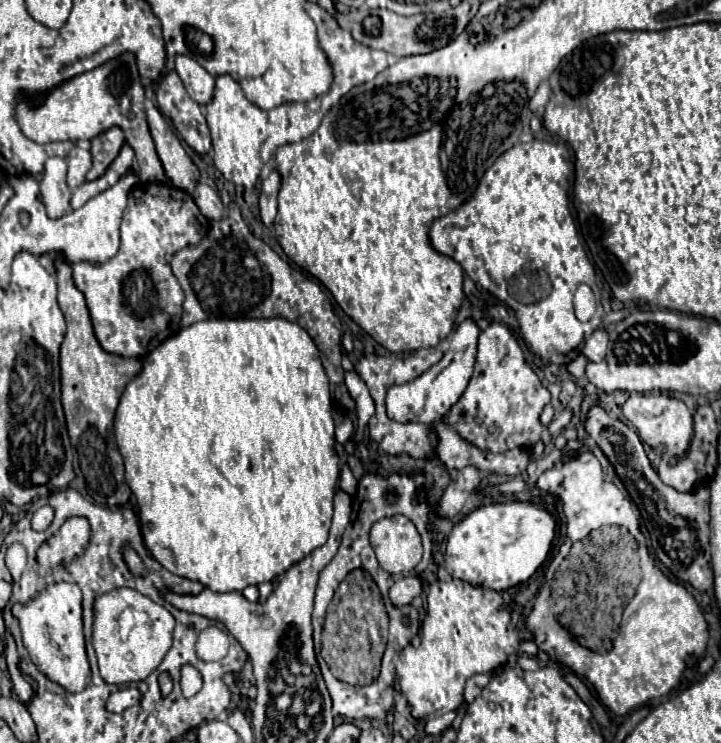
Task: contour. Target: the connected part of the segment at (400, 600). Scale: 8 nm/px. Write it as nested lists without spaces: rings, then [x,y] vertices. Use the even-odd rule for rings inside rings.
[[[406,576],[406,578],[400,578],[396,580],[390,590],[388,590],[388,596],[392,600],[394,606],[406,606],[410,604],[416,596],[422,594],[426,582],[422,582],[418,576]]]

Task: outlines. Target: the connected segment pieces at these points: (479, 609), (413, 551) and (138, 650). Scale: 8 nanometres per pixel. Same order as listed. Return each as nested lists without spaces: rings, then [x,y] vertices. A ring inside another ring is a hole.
[[[432,580],[426,590],[426,616],[422,620],[422,640],[418,646],[406,646],[400,650],[394,668],[402,696],[410,704],[410,714],[420,720],[424,716],[436,712],[456,710],[462,702],[462,690],[470,676],[480,672],[492,672],[500,666],[508,656],[518,652],[520,640],[534,640],[532,630],[512,630],[510,612],[504,608],[504,596],[494,590],[472,588],[462,580]]]
[[[404,516],[382,518],[372,526],[370,544],[388,574],[408,574],[422,560],[420,534]]]
[[[116,588],[108,594],[98,596],[94,610],[96,610],[96,620],[94,620],[94,632],[92,632],[92,646],[98,658],[100,676],[108,684],[126,684],[126,682],[144,680],[160,664],[162,656],[172,646],[172,630],[176,624],[174,616],[170,612],[162,612],[160,604],[152,602],[148,596],[132,588]],[[132,606],[144,606],[142,612],[148,614],[150,624],[142,628],[142,634],[128,634],[126,638],[120,638],[118,618],[126,608],[132,608]]]

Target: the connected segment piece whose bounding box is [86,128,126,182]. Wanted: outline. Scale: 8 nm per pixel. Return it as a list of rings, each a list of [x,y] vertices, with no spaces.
[[[112,128],[92,140],[92,158],[94,160],[92,160],[90,172],[86,174],[88,182],[100,178],[110,168],[110,164],[116,160],[118,152],[124,146],[124,140],[126,140],[126,136],[120,128]]]

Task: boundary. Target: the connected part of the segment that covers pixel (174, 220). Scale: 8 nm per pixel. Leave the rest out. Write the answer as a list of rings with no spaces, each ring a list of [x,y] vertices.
[[[164,186],[152,188],[152,190],[134,188],[130,192],[128,208],[124,210],[124,218],[120,226],[120,250],[114,258],[98,266],[90,266],[84,262],[72,266],[72,280],[86,298],[86,306],[90,310],[90,320],[92,320],[92,330],[100,346],[108,354],[118,354],[126,358],[136,358],[136,356],[146,354],[148,350],[152,350],[154,346],[158,346],[160,342],[164,342],[168,336],[176,334],[182,328],[180,314],[182,314],[184,292],[170,272],[168,258],[172,258],[174,252],[178,252],[180,248],[188,244],[198,244],[210,228],[208,218],[202,216],[198,206],[186,192],[172,188],[172,186],[170,190],[164,190]]]

